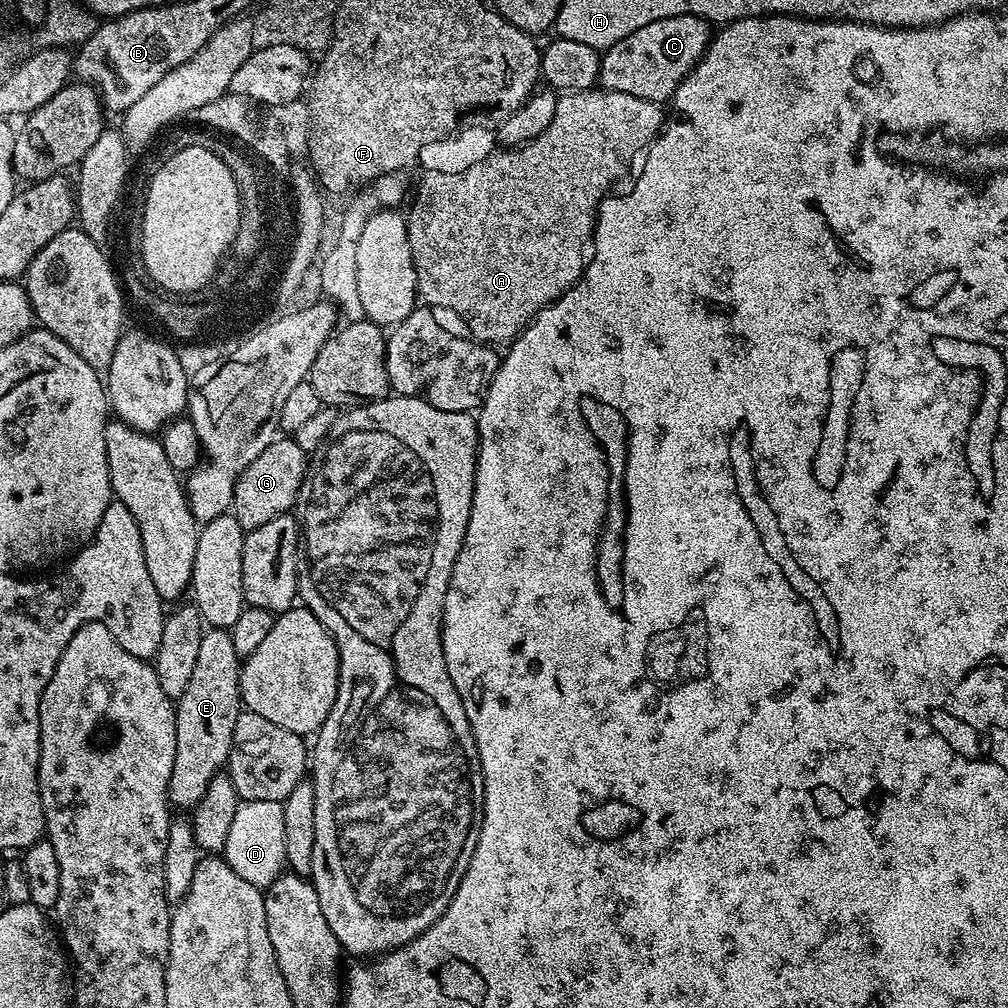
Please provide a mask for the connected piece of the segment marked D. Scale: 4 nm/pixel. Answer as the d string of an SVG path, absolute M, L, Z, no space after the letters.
M241 800L238 810L234 810L234 822L230 825L230 834L222 859L238 874L246 878L250 886L267 890L286 868L286 826L282 823L283 803Z

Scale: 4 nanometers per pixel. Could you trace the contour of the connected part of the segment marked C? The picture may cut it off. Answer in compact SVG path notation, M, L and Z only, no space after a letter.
M675 16L650 22L650 26L642 26L642 30L634 30L634 34L622 38L622 42L603 49L599 87L606 92L634 94L634 98L646 98L663 105L671 101L680 83L704 57L713 35L713 25L700 16Z

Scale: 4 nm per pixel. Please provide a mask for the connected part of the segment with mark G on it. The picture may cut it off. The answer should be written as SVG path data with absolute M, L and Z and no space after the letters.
M295 438L272 440L270 446L266 446L266 450L262 450L262 454L258 454L258 458L254 458L254 462L250 462L250 466L246 466L246 470L242 470L237 478L231 515L235 516L245 530L251 530L270 522L270 518L291 513L300 497L300 487L309 459L309 453L298 446Z

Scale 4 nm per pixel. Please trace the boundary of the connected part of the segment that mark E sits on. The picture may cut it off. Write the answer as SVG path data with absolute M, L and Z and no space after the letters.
M208 628L202 638L194 675L186 685L186 694L175 701L176 745L174 770L170 774L168 803L173 809L195 809L196 803L206 794L206 788L215 776L221 775L227 765L234 738L234 722L242 711L240 698L240 670L242 657L234 650L231 631Z

